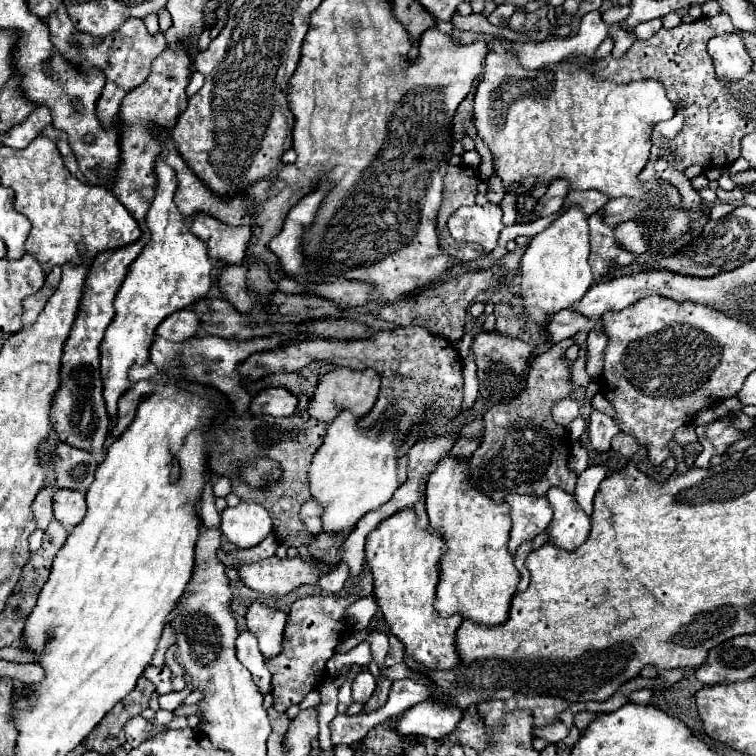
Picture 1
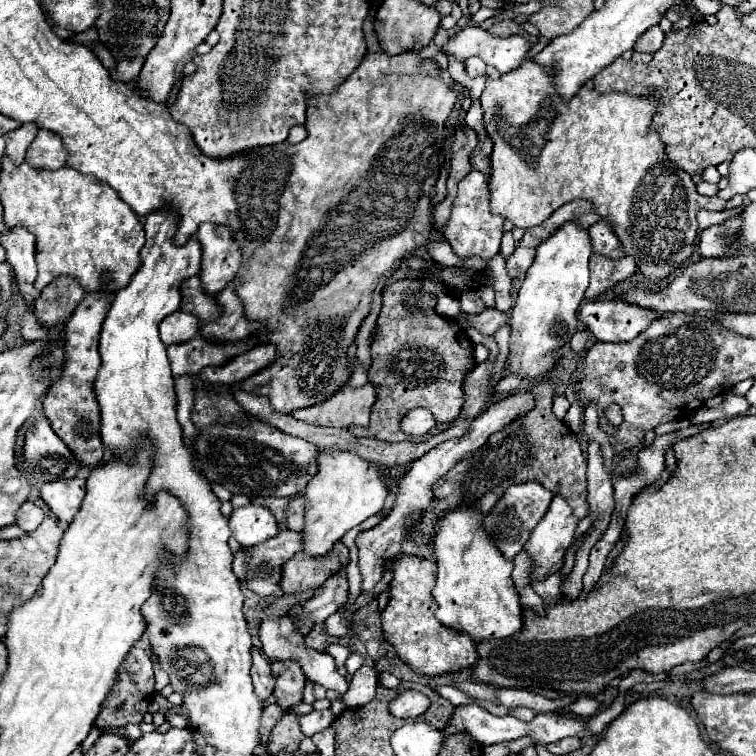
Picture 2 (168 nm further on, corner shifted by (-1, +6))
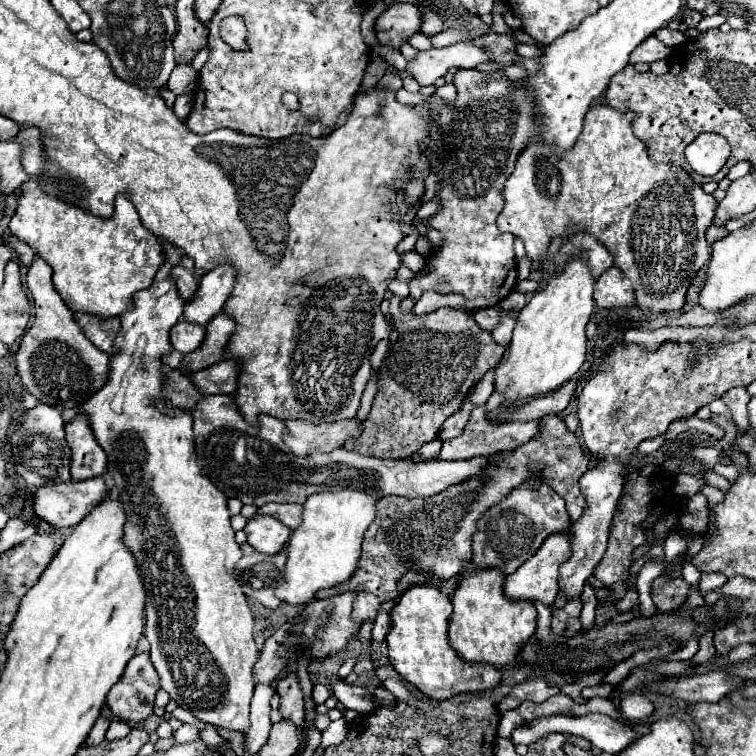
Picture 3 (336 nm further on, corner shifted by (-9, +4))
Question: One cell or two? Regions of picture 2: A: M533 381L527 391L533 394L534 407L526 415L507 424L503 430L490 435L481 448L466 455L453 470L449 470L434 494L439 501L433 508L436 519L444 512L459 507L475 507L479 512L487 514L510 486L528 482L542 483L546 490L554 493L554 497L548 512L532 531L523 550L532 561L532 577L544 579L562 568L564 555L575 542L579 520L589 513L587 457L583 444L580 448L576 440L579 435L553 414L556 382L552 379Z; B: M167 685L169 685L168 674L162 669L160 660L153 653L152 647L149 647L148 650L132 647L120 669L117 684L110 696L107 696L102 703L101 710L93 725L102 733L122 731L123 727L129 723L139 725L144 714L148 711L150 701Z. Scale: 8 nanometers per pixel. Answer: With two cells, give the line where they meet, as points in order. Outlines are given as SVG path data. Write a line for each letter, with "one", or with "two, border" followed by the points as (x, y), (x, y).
A: two, border (554, 493), (559, 493), (567, 501), (573, 513), (579, 519)
B: two, border (147, 650), (146, 653), (152, 663), (154, 673), (154, 691), (157, 694)

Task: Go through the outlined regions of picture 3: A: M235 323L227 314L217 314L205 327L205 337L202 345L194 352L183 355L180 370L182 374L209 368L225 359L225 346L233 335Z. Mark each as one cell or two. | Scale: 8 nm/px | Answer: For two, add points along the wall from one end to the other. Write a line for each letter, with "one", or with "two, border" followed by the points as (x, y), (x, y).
A: one

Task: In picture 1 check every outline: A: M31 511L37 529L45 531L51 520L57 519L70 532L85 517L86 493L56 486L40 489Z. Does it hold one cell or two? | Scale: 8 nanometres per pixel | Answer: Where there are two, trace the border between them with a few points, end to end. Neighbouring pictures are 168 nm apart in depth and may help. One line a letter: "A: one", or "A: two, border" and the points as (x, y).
A: two, border (57, 488), (51, 494), (54, 518)

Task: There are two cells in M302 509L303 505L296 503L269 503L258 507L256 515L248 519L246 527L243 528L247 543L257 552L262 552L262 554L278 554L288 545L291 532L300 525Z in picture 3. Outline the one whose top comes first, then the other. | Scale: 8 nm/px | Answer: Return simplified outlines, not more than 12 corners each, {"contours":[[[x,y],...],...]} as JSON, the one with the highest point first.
{"contours":[[[269,503],[256,515],[273,516],[294,531],[302,504]],[[255,515],[243,528],[247,543],[278,554],[291,532],[273,516]]]}

